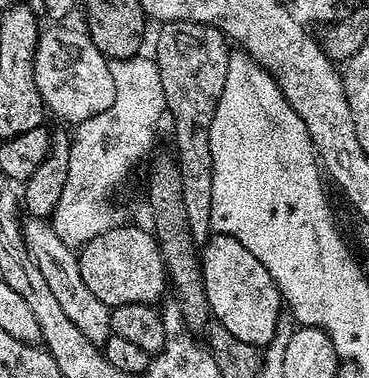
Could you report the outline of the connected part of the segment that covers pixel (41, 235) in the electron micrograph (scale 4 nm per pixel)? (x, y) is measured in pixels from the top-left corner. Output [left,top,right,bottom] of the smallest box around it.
[22,215,112,346]

